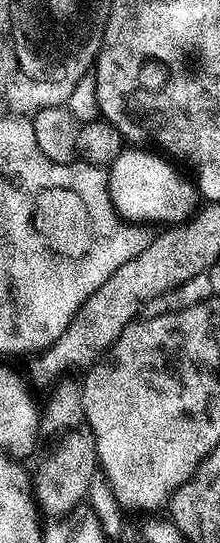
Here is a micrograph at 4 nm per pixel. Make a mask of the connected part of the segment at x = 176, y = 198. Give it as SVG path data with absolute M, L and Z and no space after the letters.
M123 150L116 162L110 165L110 197L114 207L131 221L149 222L151 225L173 226L189 220L200 200L195 185L176 172L169 161L142 152L145 151Z

